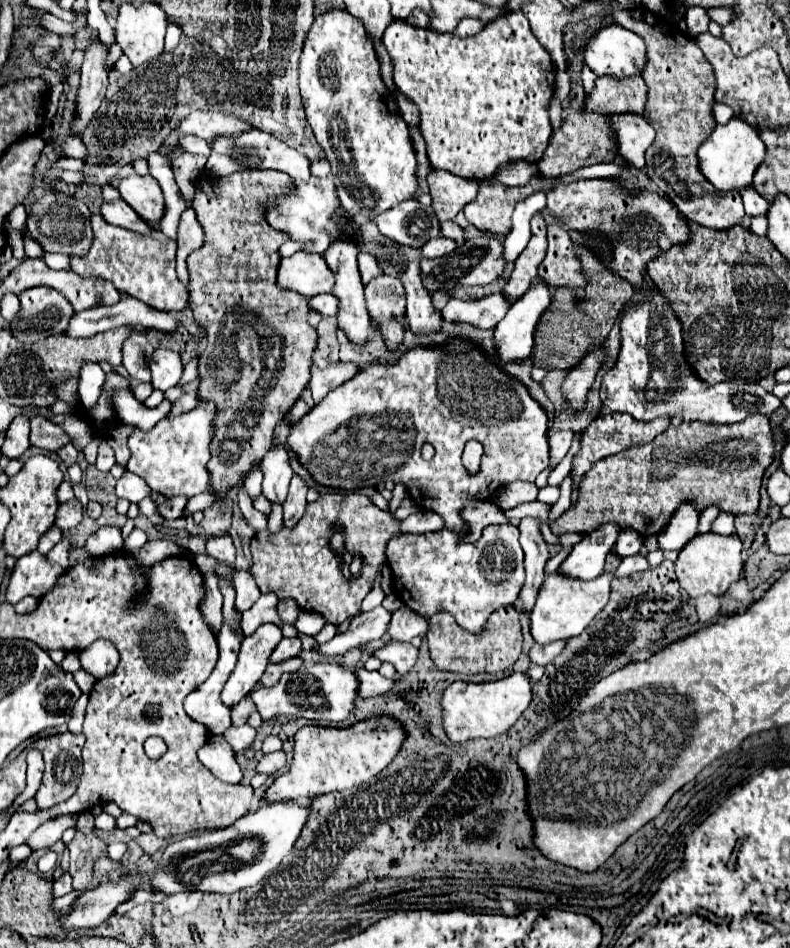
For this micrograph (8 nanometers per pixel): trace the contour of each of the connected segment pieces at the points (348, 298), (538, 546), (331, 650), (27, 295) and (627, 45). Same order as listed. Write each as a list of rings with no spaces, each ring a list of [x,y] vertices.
[[[332,243],[330,251],[326,251],[324,259],[326,265],[330,267],[330,271],[336,277],[336,283],[332,287],[334,297],[338,299],[338,327],[346,333],[348,341],[354,345],[366,345],[368,341],[372,341],[372,333],[370,333],[370,315],[366,311],[366,303],[364,303],[364,289],[362,283],[358,279],[358,247],[354,247],[352,243]]]
[[[526,517],[520,523],[520,545],[526,555],[526,583],[520,591],[520,611],[530,613],[534,609],[538,589],[544,581],[544,565],[548,561],[548,545],[540,533],[540,521]]]
[[[382,605],[368,613],[362,613],[352,621],[346,633],[336,635],[328,643],[320,645],[318,651],[324,655],[342,655],[362,643],[368,643],[372,639],[382,639],[388,631],[390,619],[392,619],[392,613],[386,611]]]
[[[34,287],[32,291],[22,291],[18,299],[18,317],[16,321],[6,323],[6,329],[10,329],[20,343],[40,341],[48,335],[66,333],[74,309],[62,293],[48,291],[44,287]]]
[[[618,23],[598,31],[584,49],[584,63],[596,75],[626,79],[642,75],[646,65],[644,39]]]

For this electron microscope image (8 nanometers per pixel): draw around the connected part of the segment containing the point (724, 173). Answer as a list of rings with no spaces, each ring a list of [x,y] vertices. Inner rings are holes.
[[[730,119],[726,125],[716,125],[712,135],[698,147],[698,167],[702,175],[714,185],[716,191],[742,191],[750,187],[758,163],[764,159],[764,143],[758,139],[756,127],[746,125],[742,119]]]

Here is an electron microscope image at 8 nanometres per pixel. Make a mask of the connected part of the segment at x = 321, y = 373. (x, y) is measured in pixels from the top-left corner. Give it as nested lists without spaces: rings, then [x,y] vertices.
[[[338,361],[338,363],[330,363],[326,367],[312,365],[308,387],[312,391],[314,403],[320,403],[328,391],[332,391],[334,387],[346,383],[356,373],[358,373],[358,365],[354,365],[354,363],[340,363]]]

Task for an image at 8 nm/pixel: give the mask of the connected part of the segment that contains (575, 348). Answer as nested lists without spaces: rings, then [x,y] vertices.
[[[576,247],[576,255],[582,261],[584,271],[590,279],[586,287],[586,299],[580,307],[576,307],[574,297],[570,295],[568,289],[560,287],[552,291],[552,303],[546,309],[546,313],[542,313],[534,331],[534,351],[532,351],[534,367],[546,367],[546,369],[574,367],[574,363],[578,363],[578,359],[586,355],[590,347],[596,347],[602,341],[606,341],[620,311],[634,299],[634,289],[630,287],[630,283],[612,275],[610,269],[600,259],[596,259],[592,251]]]

